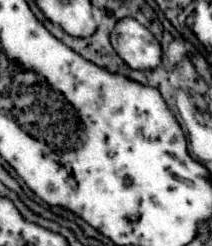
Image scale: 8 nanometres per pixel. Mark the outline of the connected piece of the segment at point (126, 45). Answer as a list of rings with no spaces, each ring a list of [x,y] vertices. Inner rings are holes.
[[[122,18],[110,34],[110,42],[116,54],[134,70],[156,68],[162,60],[158,40],[134,18]]]

